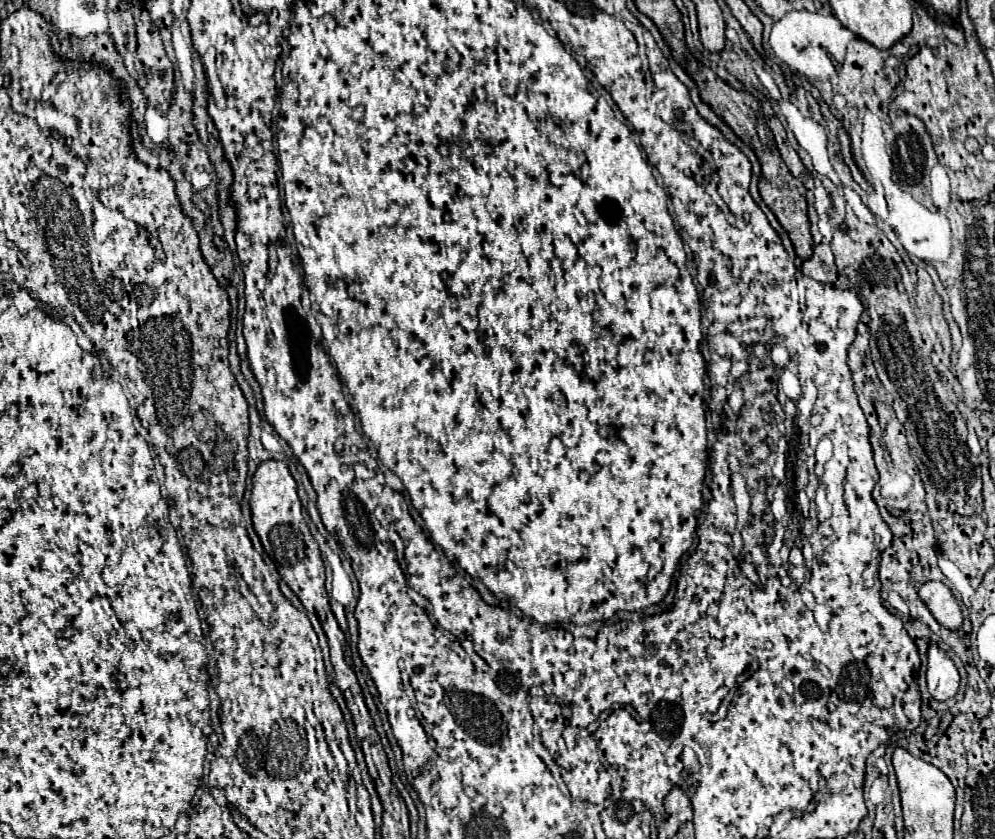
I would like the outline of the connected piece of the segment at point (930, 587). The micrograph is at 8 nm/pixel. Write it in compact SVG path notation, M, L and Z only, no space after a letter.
M925 582L919 588L919 598L925 602L925 606L929 608L929 612L935 616L935 620L949 628L949 630L957 630L963 624L963 614L959 608L959 602L955 600L953 592L949 586L945 586L943 582Z

